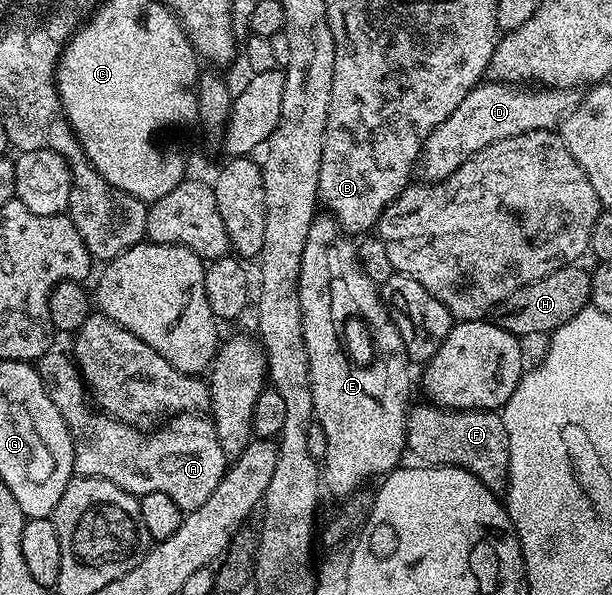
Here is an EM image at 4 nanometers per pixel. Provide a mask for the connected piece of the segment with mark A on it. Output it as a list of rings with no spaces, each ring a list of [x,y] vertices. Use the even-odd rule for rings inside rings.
[[[50,348],[37,359],[36,365],[43,382],[46,383],[48,396],[52,396],[52,404],[56,404],[60,416],[64,416],[64,424],[68,426],[70,440],[74,445],[74,469],[81,477],[103,478],[124,488],[124,492],[135,496],[150,492],[164,492],[169,499],[175,501],[182,512],[200,508],[200,504],[204,504],[204,500],[208,500],[208,496],[216,492],[216,484],[220,484],[220,480],[226,475],[228,456],[222,450],[220,440],[216,436],[216,428],[209,417],[198,412],[175,414],[167,417],[159,425],[163,425],[159,430],[145,434],[137,425],[122,422],[119,418],[92,408],[82,375],[79,374],[73,357],[67,351],[65,354],[62,350]]]

